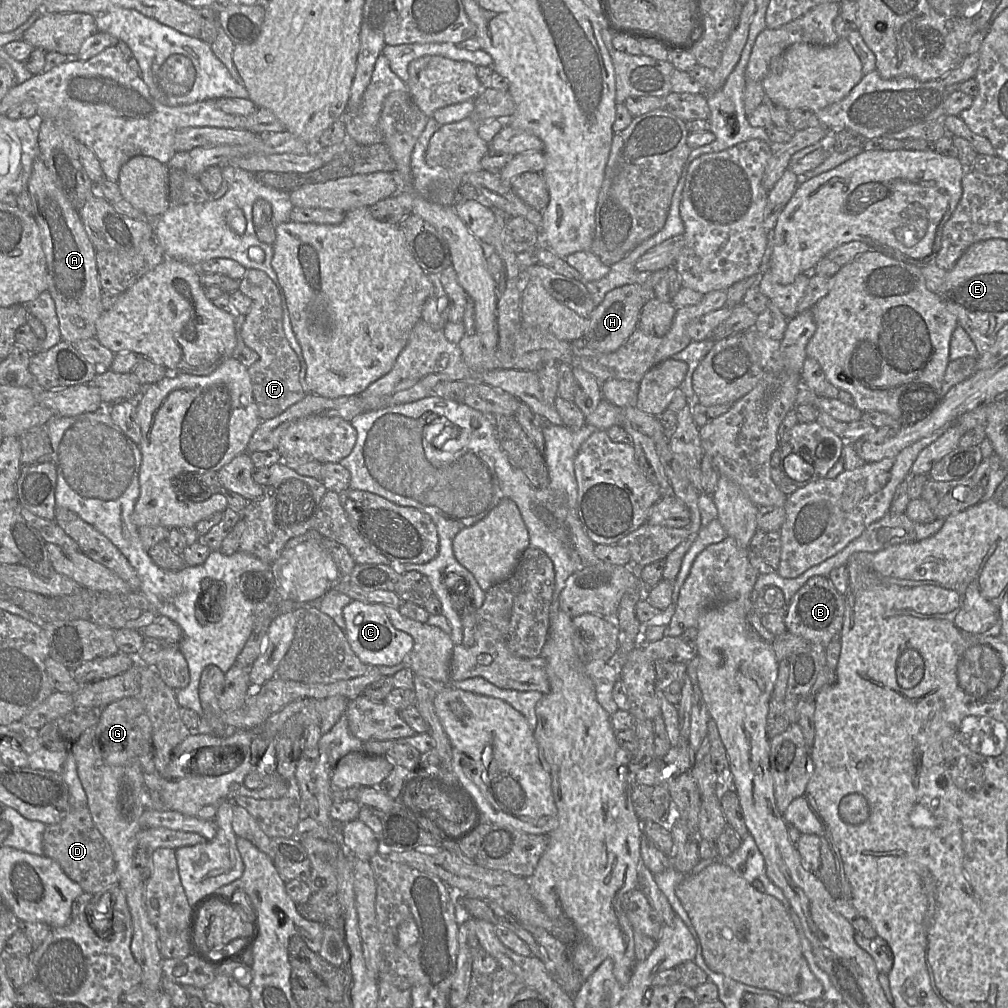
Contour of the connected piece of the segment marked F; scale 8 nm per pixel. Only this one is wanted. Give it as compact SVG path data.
M247 269L238 290L251 299L251 307L245 315L241 336L245 345L258 354L258 360L249 367L248 373L259 417L265 421L301 401L306 393L299 382L298 357L284 334L283 311L275 284L265 272Z

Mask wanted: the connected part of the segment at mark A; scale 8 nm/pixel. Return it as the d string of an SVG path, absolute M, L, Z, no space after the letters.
M41 157L32 168L27 190L33 216L40 230L47 264L48 292L55 303L62 340L72 344L96 336L96 321L104 312L96 249L89 239L79 213L57 186Z

